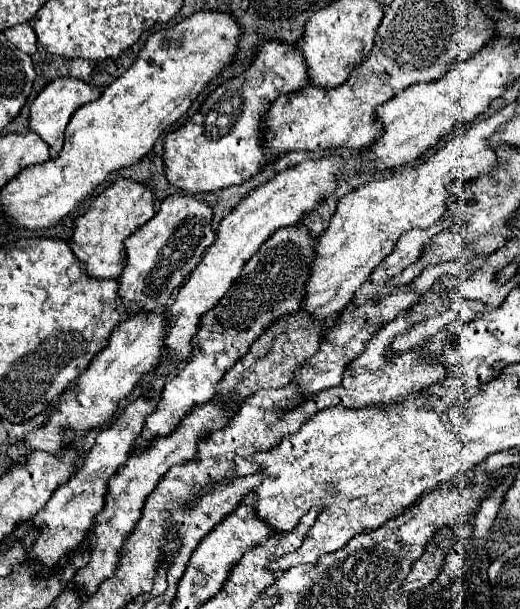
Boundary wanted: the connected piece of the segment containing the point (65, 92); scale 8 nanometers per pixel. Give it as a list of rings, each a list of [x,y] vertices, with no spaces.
[[[56,78],[50,84],[46,84],[42,92],[36,96],[36,100],[32,102],[30,116],[28,116],[28,130],[38,134],[52,150],[60,152],[64,146],[64,130],[74,110],[78,110],[86,102],[96,100],[98,96],[100,96],[100,90],[96,86],[90,86],[76,78]]]

